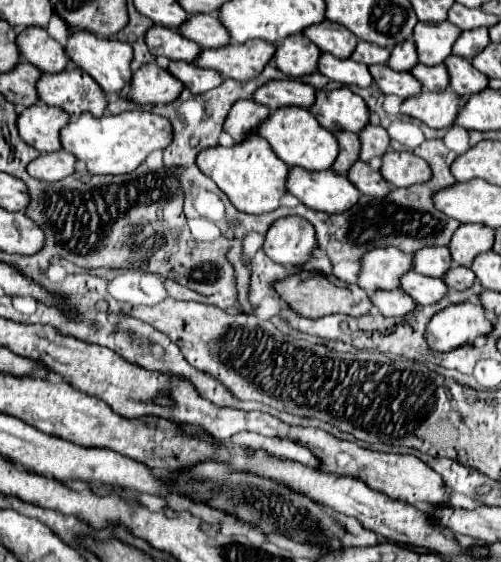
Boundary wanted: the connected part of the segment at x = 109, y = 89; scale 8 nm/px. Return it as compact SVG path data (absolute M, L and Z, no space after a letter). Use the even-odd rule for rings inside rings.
M79 31L79 33L69 35L65 51L67 51L69 59L77 67L87 71L101 85L101 89L105 93L121 93L131 83L131 77L133 77L133 73L131 73L133 49L127 43L121 43L121 41L115 41L115 39L101 39L101 37L95 37L91 33L87 33L87 31Z

